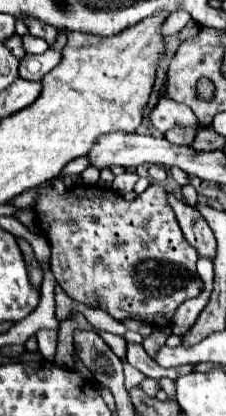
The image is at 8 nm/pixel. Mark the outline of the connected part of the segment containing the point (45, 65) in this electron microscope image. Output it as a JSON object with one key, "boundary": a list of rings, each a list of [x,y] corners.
{"boundary":[[[48,49],[42,55],[26,55],[20,61],[20,77],[38,81],[42,79],[48,71],[52,71],[62,59],[62,53],[58,49]]]}

